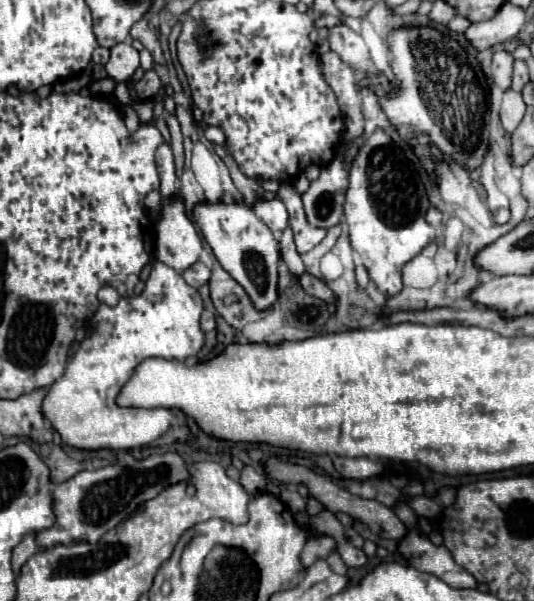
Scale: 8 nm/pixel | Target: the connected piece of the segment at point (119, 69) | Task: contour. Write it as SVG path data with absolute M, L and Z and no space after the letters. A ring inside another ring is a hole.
M121 42L111 48L111 58L105 64L109 78L113 78L115 82L127 82L137 68L139 68L139 52L131 44Z

